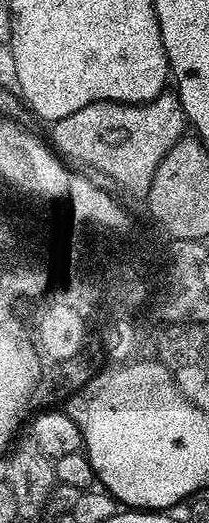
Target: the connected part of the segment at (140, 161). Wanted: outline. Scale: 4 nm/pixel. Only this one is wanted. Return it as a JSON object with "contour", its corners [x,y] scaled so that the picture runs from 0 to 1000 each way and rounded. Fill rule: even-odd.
{"contour":[[[794,174],[694,201],[459,193],[249,233],[244,247],[244,270],[278,294],[316,302],[354,300],[359,306],[507,331],[550,352],[584,354],[636,369],[694,373],[722,358],[722,342],[742,342],[742,327],[780,296],[799,296],[799,289],[818,289],[833,273],[861,270],[890,252],[895,226],[866,203],[866,187],[842,176]]]}

